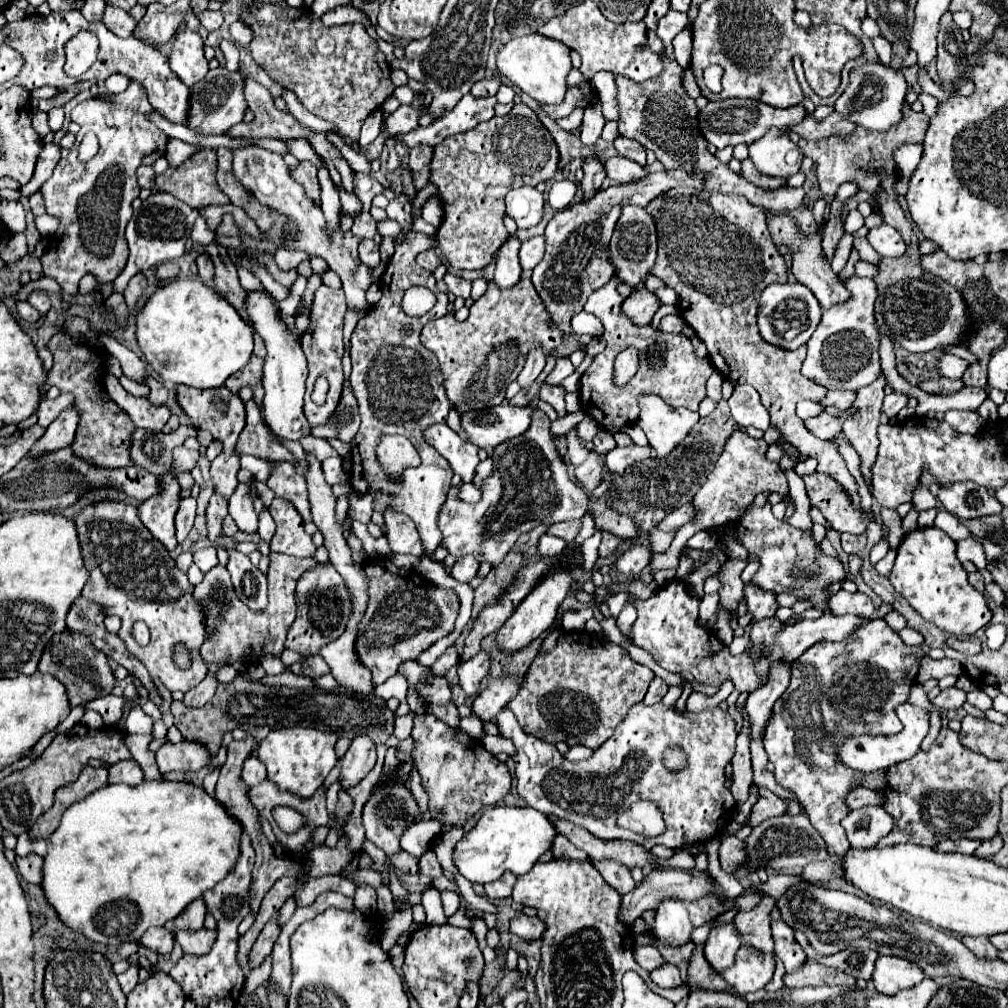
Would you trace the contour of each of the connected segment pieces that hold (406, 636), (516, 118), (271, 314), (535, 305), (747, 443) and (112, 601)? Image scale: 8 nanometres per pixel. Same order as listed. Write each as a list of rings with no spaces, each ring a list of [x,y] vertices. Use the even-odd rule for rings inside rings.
[[[370,560],[366,562],[366,574],[370,578],[370,606],[366,610],[366,618],[358,628],[358,654],[362,654],[362,662],[370,666],[374,684],[384,684],[390,676],[396,674],[398,664],[408,658],[418,658],[424,650],[428,650],[436,640],[450,634],[454,630],[454,622],[458,616],[460,600],[454,590],[444,590],[428,580],[424,580],[416,570],[406,570],[394,566],[390,560]]]
[[[516,104],[506,116],[494,116],[476,128],[448,136],[434,148],[430,180],[438,186],[444,218],[438,228],[438,246],[418,254],[420,268],[434,272],[440,264],[456,270],[482,270],[496,250],[510,238],[504,226],[504,196],[522,184],[530,184],[530,174],[540,174],[534,182],[554,178],[560,164],[558,144],[526,104]]]
[[[246,290],[246,312],[254,330],[264,338],[266,344],[266,362],[264,362],[264,416],[270,428],[288,440],[300,440],[302,436],[310,434],[310,424],[302,414],[302,400],[306,392],[306,356],[300,348],[300,342],[286,332],[286,324],[280,318],[280,308],[270,292],[266,290]]]
[[[530,280],[518,282],[514,290],[498,290],[498,286],[490,282],[486,294],[472,304],[470,316],[464,322],[458,322],[454,314],[446,314],[438,320],[430,320],[422,330],[422,344],[438,356],[442,372],[446,374],[446,390],[450,394],[450,402],[456,404],[460,412],[468,408],[498,406],[504,400],[506,386],[514,382],[520,370],[524,368],[528,352],[540,346],[544,348],[546,354],[550,354],[562,344],[562,338],[564,338],[564,332],[554,326],[542,298],[538,296]]]
[[[736,430],[732,434],[732,438],[728,438],[724,452],[720,454],[720,458],[716,462],[716,468],[708,474],[706,484],[698,490],[698,494],[692,500],[692,506],[696,508],[694,520],[676,532],[676,538],[674,538],[672,546],[668,548],[668,552],[652,556],[652,562],[650,562],[652,574],[656,574],[658,570],[666,570],[666,568],[672,568],[672,570],[678,568],[680,552],[686,546],[688,538],[692,538],[702,528],[718,528],[718,526],[730,524],[744,512],[744,508],[754,500],[756,494],[778,492],[782,496],[788,492],[788,480],[778,464],[772,464],[766,460],[766,456],[764,456],[766,448],[768,448],[768,444],[762,438],[754,440],[742,430]]]
[[[102,502],[96,506],[88,506],[80,514],[72,516],[72,520],[78,526],[78,538],[82,540],[82,556],[84,556],[86,568],[90,572],[90,582],[86,582],[82,596],[88,598],[90,602],[100,604],[104,608],[106,616],[118,616],[122,620],[118,636],[124,640],[128,652],[144,662],[144,666],[148,668],[148,672],[154,680],[160,680],[170,692],[192,690],[196,684],[202,682],[202,678],[208,672],[206,664],[200,656],[200,646],[206,638],[206,630],[202,626],[202,610],[192,598],[194,586],[190,586],[186,574],[176,568],[168,550],[146,530],[146,526],[142,526],[140,518],[136,516],[136,508],[126,504],[126,502]],[[138,620],[146,622],[150,628],[152,638],[150,638],[148,646],[138,646],[130,634],[132,624]],[[178,644],[182,644],[192,656],[192,662],[188,668],[180,668],[174,662],[174,654],[176,654]]]

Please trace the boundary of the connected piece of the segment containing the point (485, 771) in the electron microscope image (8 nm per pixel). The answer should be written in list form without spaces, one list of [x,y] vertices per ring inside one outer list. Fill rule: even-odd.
[[[418,714],[414,718],[412,738],[416,740],[416,750],[412,758],[418,766],[422,786],[428,794],[428,812],[432,818],[446,822],[446,826],[462,828],[482,806],[504,800],[510,794],[512,778],[508,766],[498,762],[480,740],[468,738],[460,730],[454,730],[434,718],[432,714]]]

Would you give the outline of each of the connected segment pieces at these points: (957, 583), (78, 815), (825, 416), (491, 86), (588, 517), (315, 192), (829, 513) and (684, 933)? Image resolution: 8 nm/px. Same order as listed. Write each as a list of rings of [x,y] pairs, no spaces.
[[[934,526],[916,528],[904,536],[888,578],[896,592],[900,592],[922,618],[954,636],[972,636],[992,618],[986,598],[966,580],[966,570],[956,556],[956,542]]]
[[[144,780],[138,786],[110,784],[106,788],[92,792],[84,800],[76,802],[62,816],[60,828],[50,836],[48,854],[44,858],[42,888],[44,888],[48,902],[56,908],[56,912],[64,924],[82,932],[86,938],[90,938],[94,942],[118,946],[118,944],[128,942],[128,940],[140,940],[144,936],[144,932],[152,926],[158,926],[158,928],[164,926],[168,920],[176,918],[190,902],[194,902],[206,890],[212,890],[220,880],[224,880],[234,870],[234,866],[238,864],[240,836],[242,836],[242,824],[226,810],[226,806],[220,800],[210,796],[202,786],[196,786],[192,782],[172,782],[172,780]]]
[[[822,412],[820,416],[806,420],[806,428],[812,434],[818,434],[818,438],[832,438],[842,430],[844,420],[846,420],[846,412],[842,412],[840,416],[832,416],[828,412]]]
[[[494,76],[494,78],[482,78],[482,80],[478,80],[474,86],[472,86],[472,90],[470,90],[470,94],[472,96],[494,96],[496,92],[498,92],[498,86],[500,86],[502,82],[500,82],[500,78],[498,76]]]
[[[587,512],[582,518],[581,518],[581,529],[574,539],[574,542],[576,542],[576,545],[581,547],[583,542],[591,537],[595,532],[595,522],[592,516],[591,512]]]
[[[308,160],[300,162],[296,168],[290,170],[290,178],[294,178],[294,182],[298,182],[306,196],[312,200],[312,202],[318,202],[320,200],[320,184],[318,184],[318,178],[316,178],[316,166]]]
[[[814,472],[810,476],[804,476],[804,484],[810,502],[820,508],[836,532],[862,534],[862,530],[866,530],[862,514],[854,514],[854,508],[850,502],[846,502],[846,494],[838,490],[838,484],[830,476]]]
[[[662,902],[656,908],[654,934],[668,946],[684,946],[692,940],[694,924],[682,902]]]

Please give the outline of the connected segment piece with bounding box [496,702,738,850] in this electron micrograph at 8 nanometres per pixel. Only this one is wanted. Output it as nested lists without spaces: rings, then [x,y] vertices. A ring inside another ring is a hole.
[[[640,702],[630,708],[618,730],[614,730],[614,736],[596,748],[590,758],[580,762],[564,760],[552,744],[526,734],[506,708],[496,716],[496,724],[500,734],[510,738],[518,748],[518,756],[514,756],[516,790],[524,802],[544,814],[578,824],[596,838],[618,840],[616,836],[624,836],[642,844],[646,850],[654,844],[664,844],[672,850],[690,848],[718,836],[732,818],[736,802],[726,786],[724,768],[734,756],[738,734],[730,714],[720,708],[692,714],[688,710],[678,712],[676,708],[666,708],[662,702],[654,706]],[[674,746],[688,756],[688,766],[670,772],[662,758]],[[640,800],[650,800],[660,806],[666,820],[664,834],[646,838],[616,824],[618,816]]]

